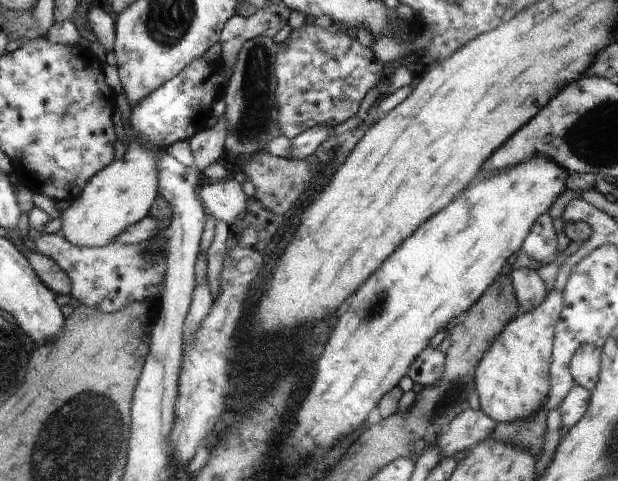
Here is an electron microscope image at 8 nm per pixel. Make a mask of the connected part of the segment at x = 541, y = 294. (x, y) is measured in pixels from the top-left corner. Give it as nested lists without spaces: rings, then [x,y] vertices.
[[[520,268],[519,270],[513,270],[509,276],[520,304],[520,311],[530,312],[538,304],[544,302],[547,294],[546,286],[537,270]]]

